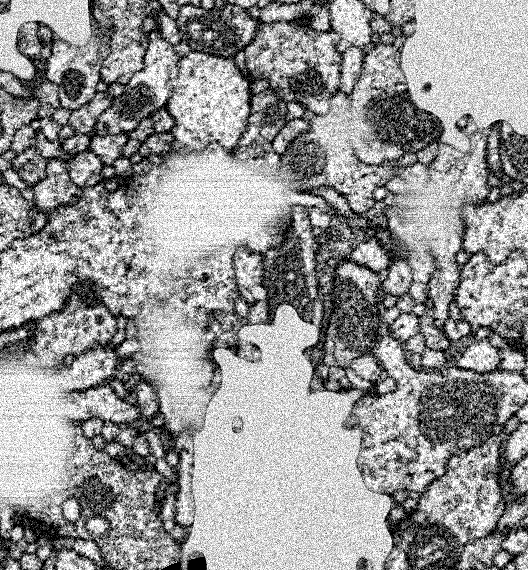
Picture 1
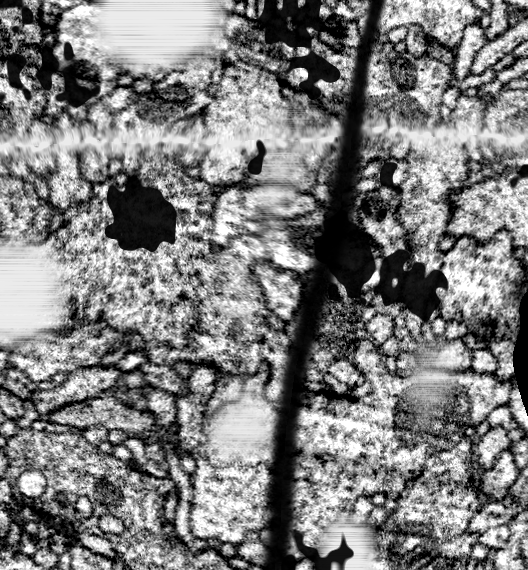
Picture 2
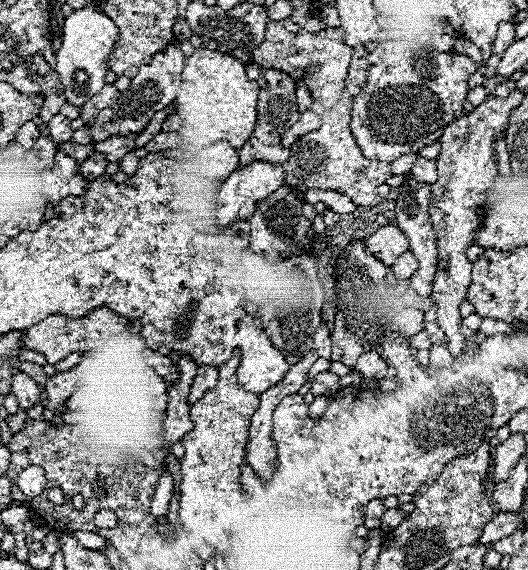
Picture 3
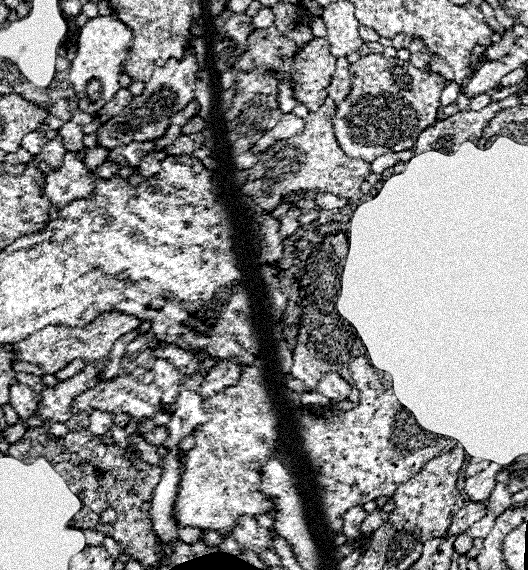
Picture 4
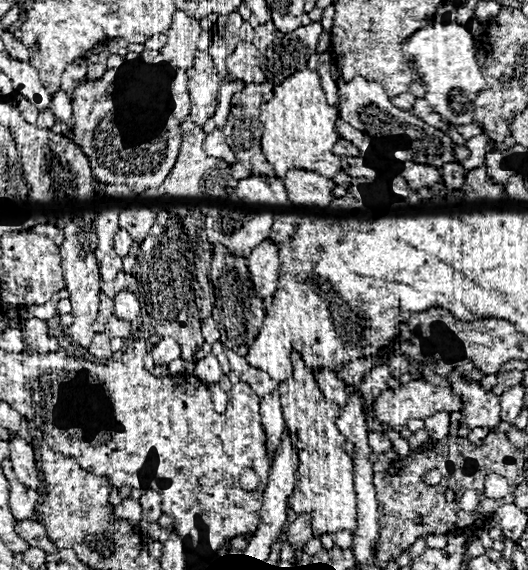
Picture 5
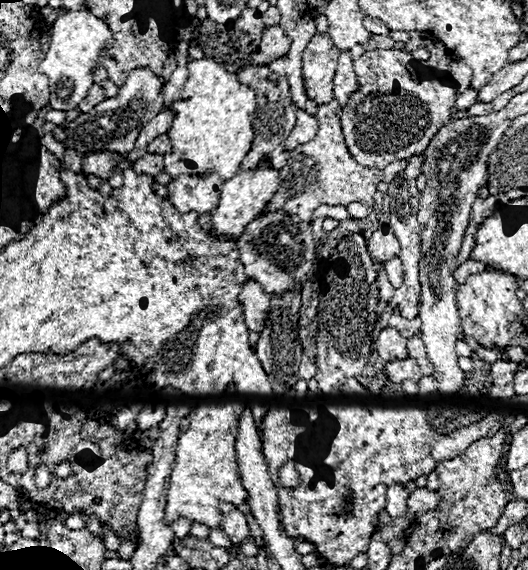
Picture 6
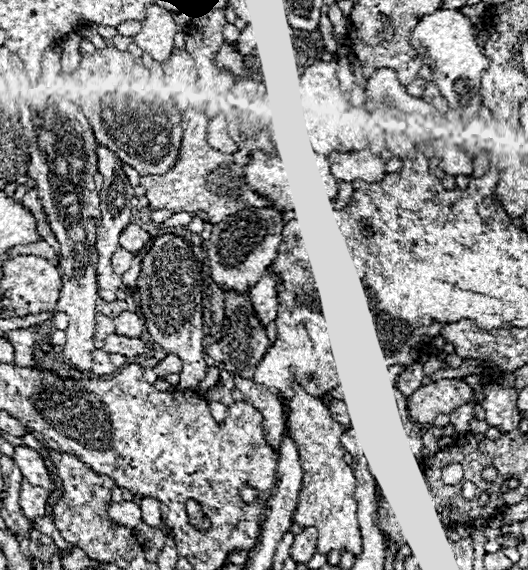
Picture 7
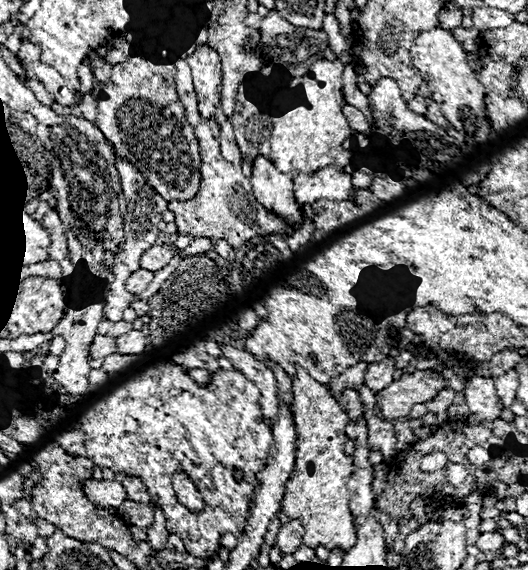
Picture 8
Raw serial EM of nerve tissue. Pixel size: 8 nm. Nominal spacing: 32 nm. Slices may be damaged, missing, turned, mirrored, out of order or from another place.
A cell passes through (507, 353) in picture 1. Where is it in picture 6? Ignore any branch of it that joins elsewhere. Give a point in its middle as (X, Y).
(525, 381)

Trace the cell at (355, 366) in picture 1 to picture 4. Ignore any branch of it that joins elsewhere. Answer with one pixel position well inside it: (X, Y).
(331, 385)

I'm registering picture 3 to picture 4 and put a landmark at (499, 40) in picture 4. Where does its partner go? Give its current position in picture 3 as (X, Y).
(525, 19)

